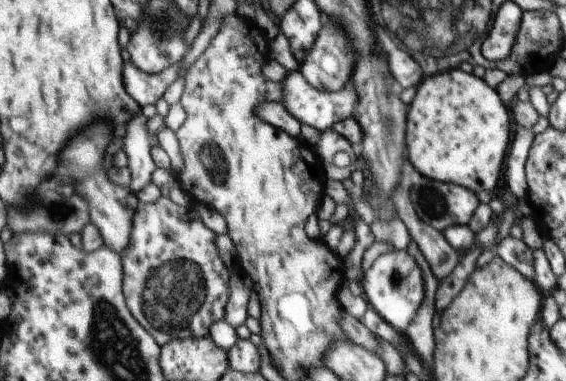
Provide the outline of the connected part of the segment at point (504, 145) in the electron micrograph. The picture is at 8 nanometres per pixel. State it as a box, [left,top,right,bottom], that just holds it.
[406,68,513,193]

